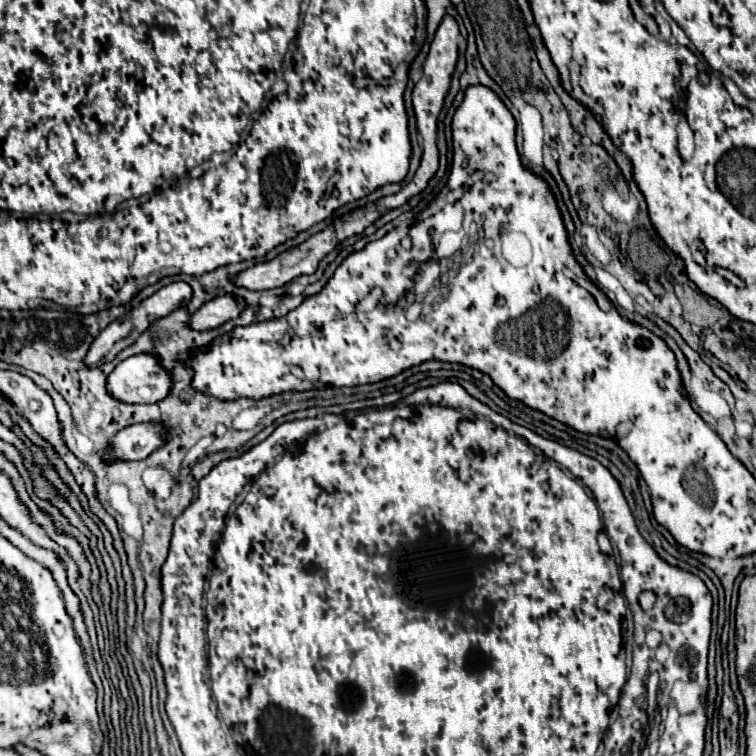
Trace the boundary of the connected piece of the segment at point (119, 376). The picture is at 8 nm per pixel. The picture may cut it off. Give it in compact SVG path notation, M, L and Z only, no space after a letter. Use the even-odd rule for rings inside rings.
M152 354L130 356L108 376L108 392L128 404L152 404L164 400L170 388L172 374Z

